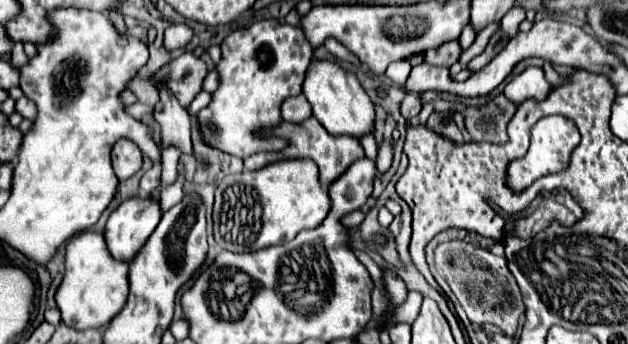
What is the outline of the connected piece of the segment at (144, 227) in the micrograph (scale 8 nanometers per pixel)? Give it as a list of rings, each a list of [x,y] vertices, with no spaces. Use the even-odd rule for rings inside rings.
[[[152,196],[124,200],[108,218],[106,244],[114,258],[132,260],[162,218],[160,202]]]

